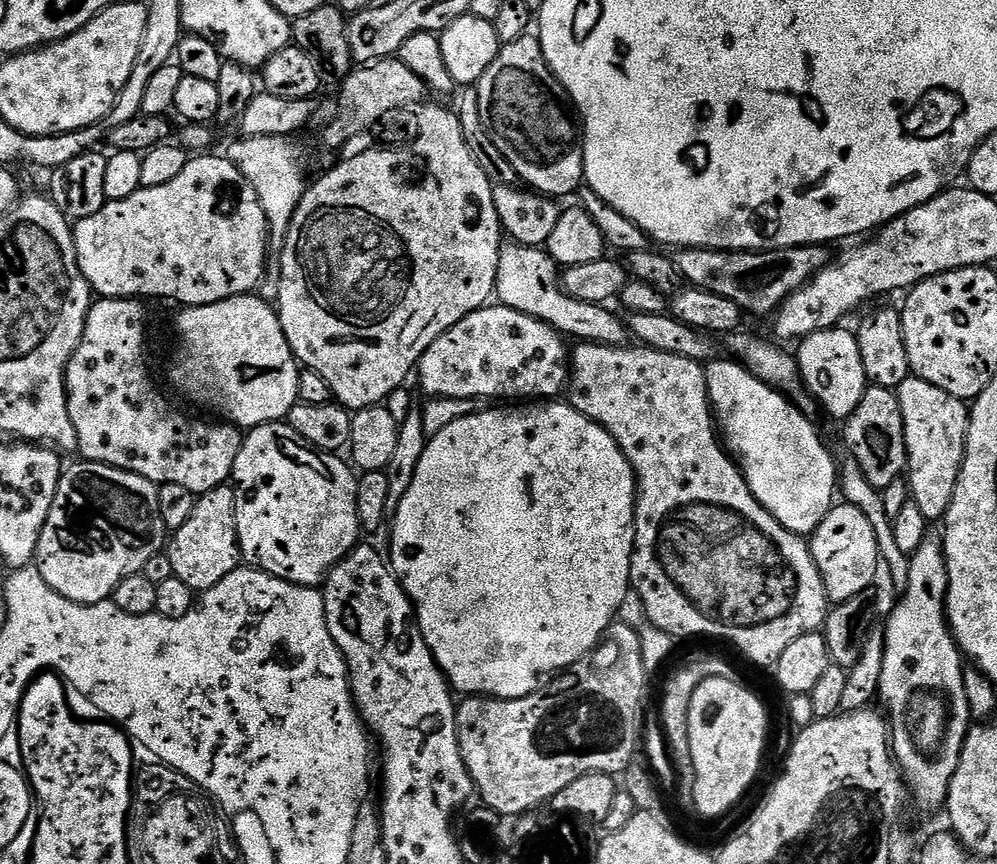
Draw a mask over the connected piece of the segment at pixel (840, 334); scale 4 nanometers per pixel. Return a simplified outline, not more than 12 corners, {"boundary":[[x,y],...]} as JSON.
{"boundary":[[855,331],[799,341],[800,377],[848,421],[870,386]]}

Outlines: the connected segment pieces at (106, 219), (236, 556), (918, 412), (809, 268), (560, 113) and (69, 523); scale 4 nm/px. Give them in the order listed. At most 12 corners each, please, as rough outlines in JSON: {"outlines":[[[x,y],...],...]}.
{"outlines":[[[231,160],[75,221],[97,297],[255,293],[270,237]],[[232,488],[171,533],[172,574],[197,594],[241,567]],[[911,374],[902,406],[910,498],[928,522],[954,498],[969,405]],[[825,249],[716,252],[674,259],[693,288],[775,313],[829,263]],[[539,35],[475,90],[486,134],[549,198],[585,183],[582,128]],[[61,471],[34,567],[103,604],[165,551],[157,485]]]}

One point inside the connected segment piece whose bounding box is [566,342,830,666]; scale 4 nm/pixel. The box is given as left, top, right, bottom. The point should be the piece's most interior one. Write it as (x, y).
(709, 560)

